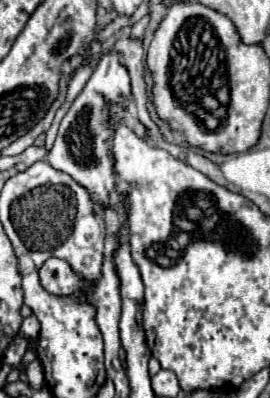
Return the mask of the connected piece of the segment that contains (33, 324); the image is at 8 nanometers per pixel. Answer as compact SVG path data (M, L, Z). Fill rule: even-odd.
M34 316L24 318L24 322L22 322L22 326L20 326L22 338L36 338L38 332L40 332L40 322L38 322Z

